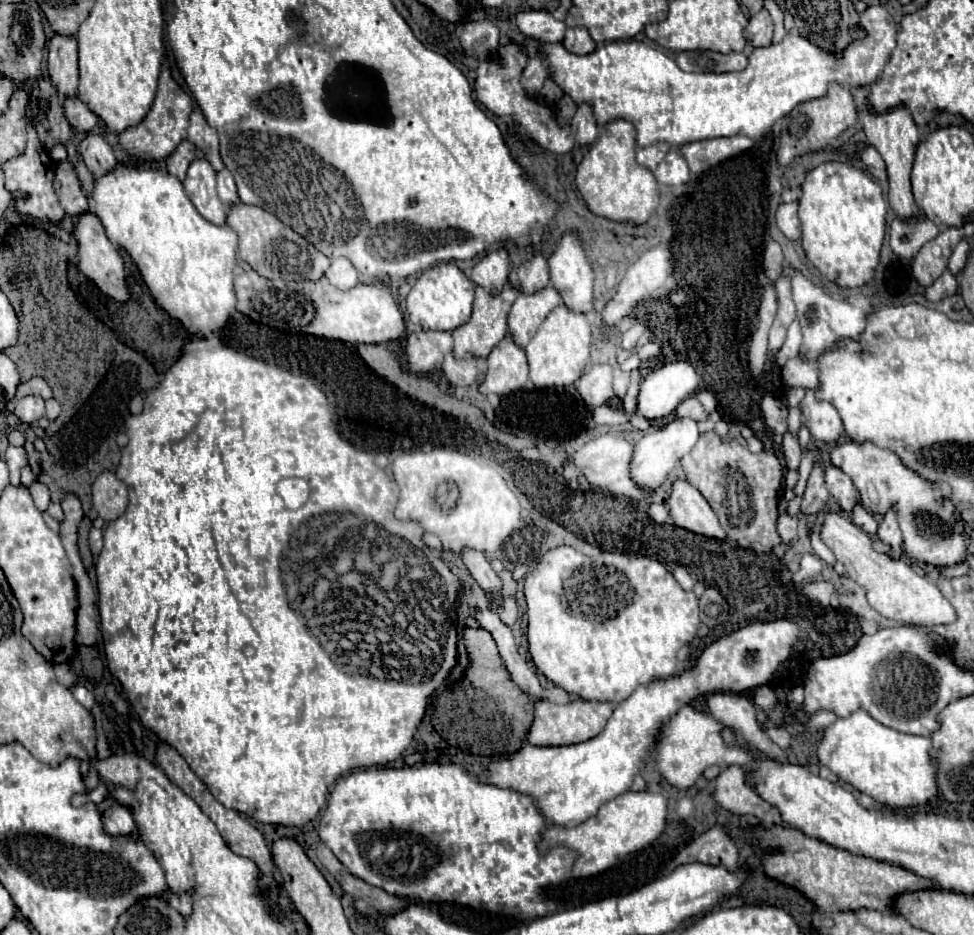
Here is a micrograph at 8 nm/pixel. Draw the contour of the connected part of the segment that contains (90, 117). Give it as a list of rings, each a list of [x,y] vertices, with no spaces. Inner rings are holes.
[[[78,97],[64,99],[62,111],[64,111],[66,121],[78,131],[90,131],[98,123],[98,117]]]

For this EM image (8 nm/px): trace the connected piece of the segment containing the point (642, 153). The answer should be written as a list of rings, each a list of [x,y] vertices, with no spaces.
[[[654,143],[650,147],[640,147],[636,151],[636,159],[640,165],[644,165],[646,169],[654,171],[658,167],[658,163],[666,157],[666,153],[670,151],[670,145],[668,143]]]

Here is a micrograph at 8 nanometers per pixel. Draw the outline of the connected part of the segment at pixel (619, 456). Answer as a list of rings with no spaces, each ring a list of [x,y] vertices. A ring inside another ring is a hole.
[[[600,435],[596,439],[588,441],[578,451],[574,451],[568,461],[574,463],[580,469],[580,473],[586,477],[586,481],[592,487],[608,491],[610,495],[624,495],[624,497],[640,501],[640,499],[648,497],[648,493],[638,491],[638,487],[634,487],[634,483],[632,483],[632,479],[628,475],[628,463],[630,463],[632,449],[634,447],[624,437],[620,437],[620,435]]]

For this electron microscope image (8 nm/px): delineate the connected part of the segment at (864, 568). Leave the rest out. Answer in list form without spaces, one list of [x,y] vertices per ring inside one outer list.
[[[838,513],[826,515],[826,527],[822,527],[822,539],[830,549],[834,549],[836,559],[844,563],[848,577],[866,589],[866,597],[872,609],[876,609],[886,619],[912,623],[920,627],[946,625],[956,621],[954,607],[940,593],[940,589],[934,585],[930,577],[912,571],[904,563],[904,559],[894,559],[886,553],[874,551],[870,535],[864,533],[860,527],[854,527],[850,517]]]

